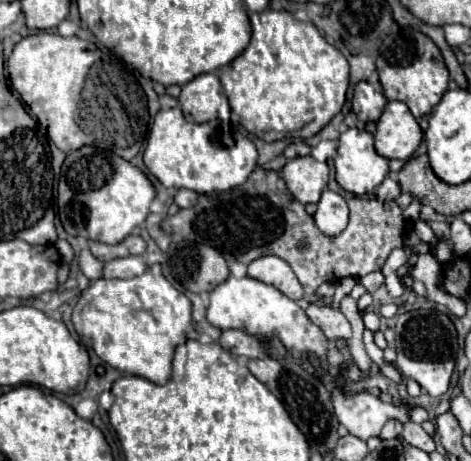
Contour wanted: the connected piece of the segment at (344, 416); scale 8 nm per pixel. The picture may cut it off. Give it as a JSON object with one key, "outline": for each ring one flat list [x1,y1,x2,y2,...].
{"outline":[[326,376,324,382,326,382,326,386,328,386,330,392,332,392,334,412,336,412,336,416,338,416,338,422,344,424,344,426,348,428,348,432,350,432,352,436,360,438,360,440,368,440,370,436,378,436,380,430,382,430,382,426,384,426,390,418,400,420,400,422,406,422,406,420,408,420,408,414,410,414,410,420,414,420,414,422,418,422,418,424,422,424,422,422,428,420,428,412,426,412,424,408,420,408,420,406,414,408,414,410,410,410,410,408,396,408,394,404,382,402,378,396,372,396,372,394,368,394,366,390,360,390,356,396,346,398,346,396,342,394,342,390,336,386,336,376]]}

